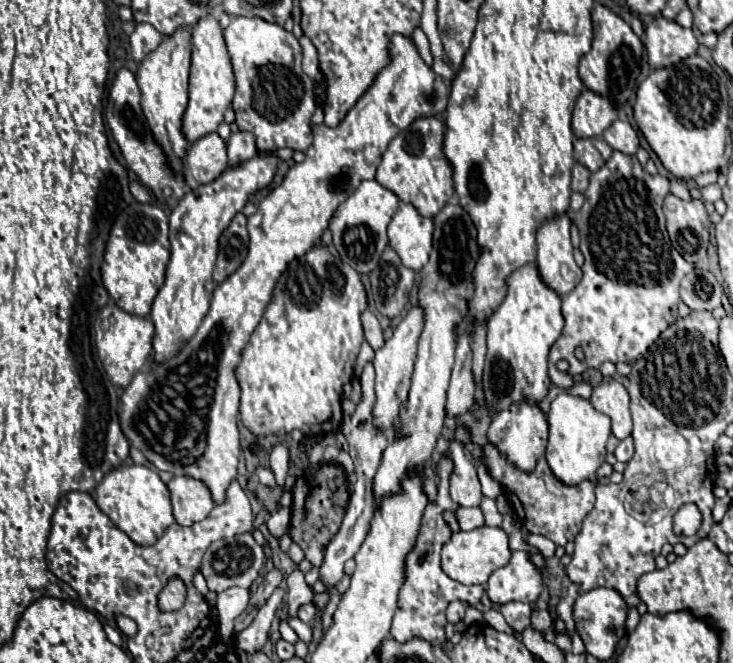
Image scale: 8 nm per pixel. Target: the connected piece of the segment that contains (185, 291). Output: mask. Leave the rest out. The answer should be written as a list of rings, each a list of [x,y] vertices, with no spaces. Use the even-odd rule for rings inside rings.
[[[257,153],[253,159],[241,163],[235,169],[227,169],[219,179],[209,185],[199,185],[187,193],[169,217],[169,241],[171,241],[171,261],[167,265],[165,283],[159,289],[153,307],[151,319],[155,323],[153,335],[153,359],[165,363],[181,351],[181,343],[191,339],[201,325],[201,319],[209,311],[209,301],[215,289],[211,277],[215,259],[217,259],[217,239],[229,225],[229,221],[243,209],[249,195],[257,189],[267,187],[273,181],[279,159],[273,155]],[[179,231],[183,235],[179,235]]]

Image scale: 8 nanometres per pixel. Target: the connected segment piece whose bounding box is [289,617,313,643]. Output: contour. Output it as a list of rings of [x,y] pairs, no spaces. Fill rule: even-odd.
[[[293,617],[293,619],[289,619],[289,625],[291,625],[291,629],[299,635],[299,639],[301,641],[305,641],[305,643],[309,643],[311,641],[311,625],[307,625],[307,623],[303,623],[301,619],[297,619],[297,617]]]

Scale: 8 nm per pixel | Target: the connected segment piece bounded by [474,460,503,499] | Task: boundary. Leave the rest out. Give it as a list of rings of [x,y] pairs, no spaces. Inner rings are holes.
[[[475,460],[474,463],[483,495],[492,499],[497,498],[503,492],[501,484],[491,477],[483,461]]]

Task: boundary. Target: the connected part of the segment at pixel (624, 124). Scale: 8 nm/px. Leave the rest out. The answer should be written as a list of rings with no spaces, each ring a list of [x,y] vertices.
[[[617,119],[609,129],[605,129],[603,139],[609,143],[611,149],[617,149],[625,155],[635,155],[635,151],[639,149],[637,133],[629,125],[629,121],[619,121]]]

